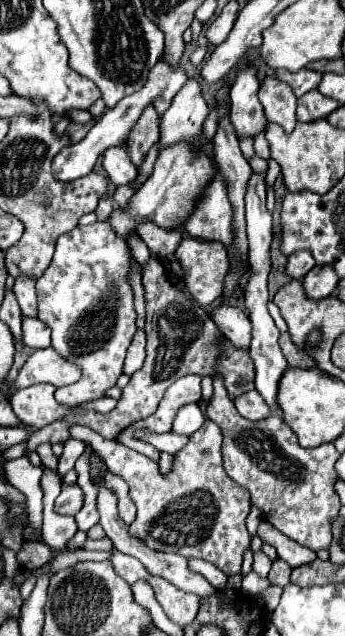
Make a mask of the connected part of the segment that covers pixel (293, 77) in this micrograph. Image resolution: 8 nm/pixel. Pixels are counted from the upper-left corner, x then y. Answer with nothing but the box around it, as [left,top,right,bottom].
[277,69,321,97]

